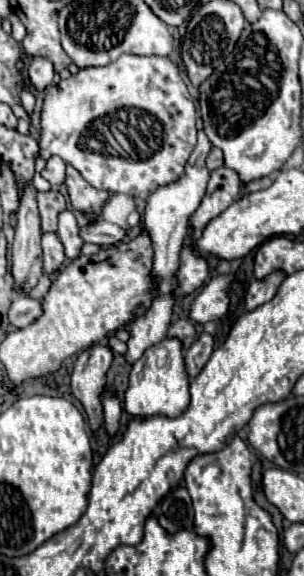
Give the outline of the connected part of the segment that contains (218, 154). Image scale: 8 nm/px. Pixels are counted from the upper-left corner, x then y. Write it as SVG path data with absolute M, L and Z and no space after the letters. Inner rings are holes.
M212 147L208 159L206 159L206 167L212 171L212 169L218 169L224 165L224 157L222 157L222 151L218 147Z

